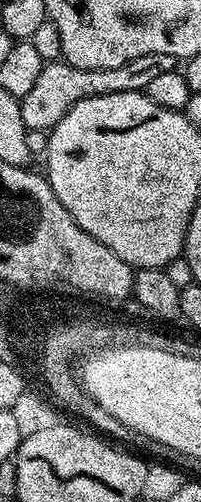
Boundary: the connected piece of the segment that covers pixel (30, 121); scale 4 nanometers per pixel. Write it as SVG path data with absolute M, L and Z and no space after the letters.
M141 55L129 63L121 63L121 67L105 67L104 69L82 69L73 67L68 61L46 62L35 85L20 100L21 119L28 130L36 129L48 132L81 99L93 99L97 95L113 95L114 93L142 93L149 87L153 78L165 75L165 71L176 71L177 59L173 55Z

